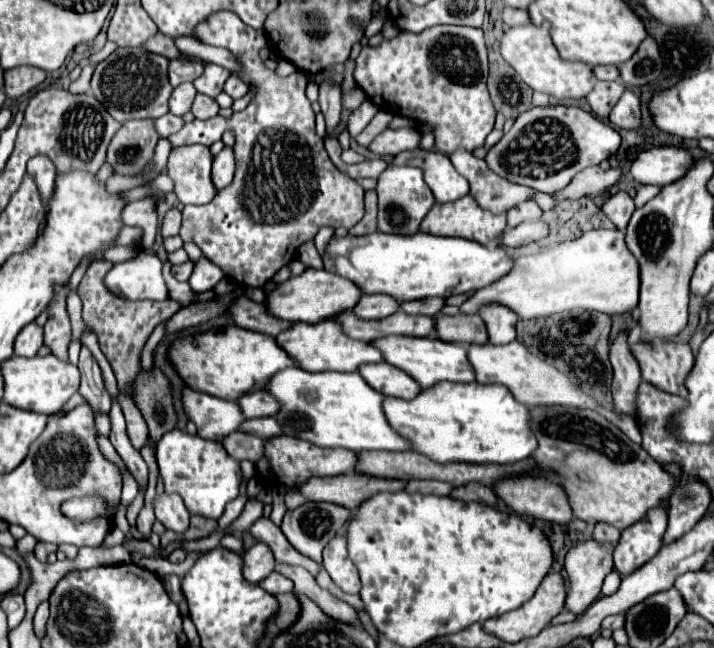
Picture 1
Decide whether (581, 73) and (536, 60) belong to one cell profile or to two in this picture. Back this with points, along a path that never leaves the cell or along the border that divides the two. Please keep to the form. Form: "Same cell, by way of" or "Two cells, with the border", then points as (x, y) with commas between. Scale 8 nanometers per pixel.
Same cell, by way of (558, 68)

